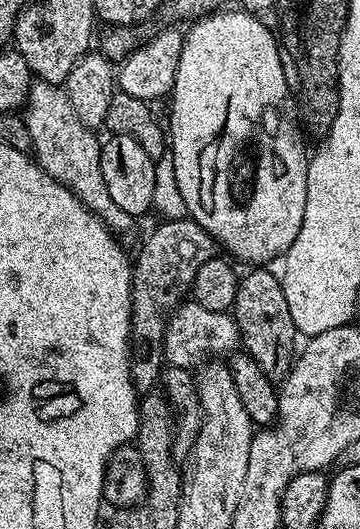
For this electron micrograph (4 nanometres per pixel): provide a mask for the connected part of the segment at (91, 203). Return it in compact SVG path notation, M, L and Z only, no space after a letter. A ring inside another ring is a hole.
M31 82L30 96L24 108L24 118L28 125L28 137L32 137L33 154L36 162L43 167L60 185L73 191L75 197L92 213L96 213L105 221L115 236L123 237L133 229L135 216L124 213L104 186L104 173L100 173L100 153L102 143L95 132L76 117L76 109L72 109L72 101L68 101L65 86L57 83Z

